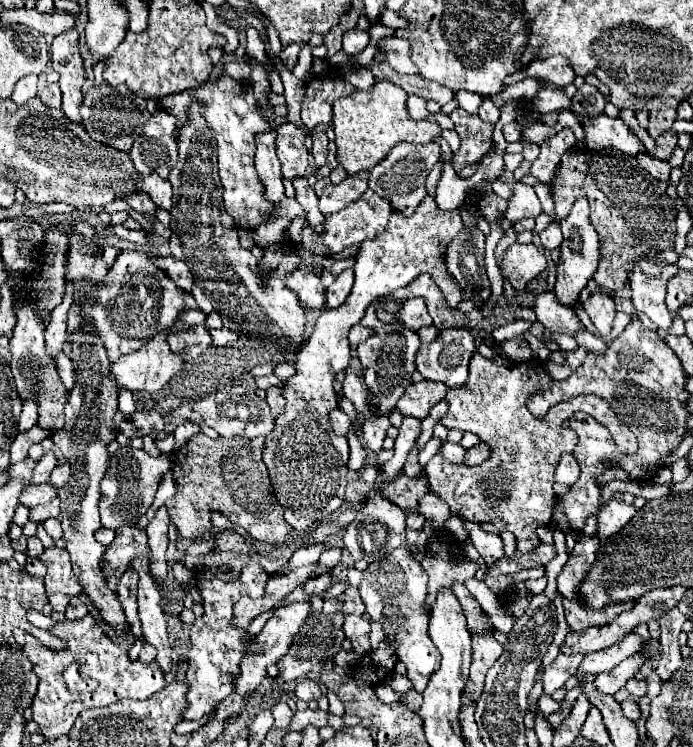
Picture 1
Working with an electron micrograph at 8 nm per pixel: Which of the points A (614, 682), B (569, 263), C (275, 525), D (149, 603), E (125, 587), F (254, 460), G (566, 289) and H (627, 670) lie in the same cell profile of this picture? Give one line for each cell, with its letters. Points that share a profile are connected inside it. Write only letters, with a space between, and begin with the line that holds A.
A H
B G
C F
D
E

